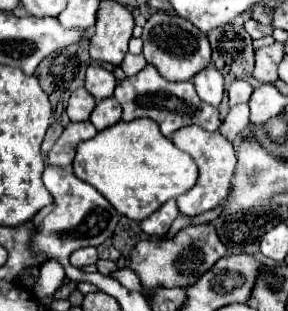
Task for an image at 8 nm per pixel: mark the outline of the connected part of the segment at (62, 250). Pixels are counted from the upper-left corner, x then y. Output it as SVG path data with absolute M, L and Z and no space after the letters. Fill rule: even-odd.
M46 166L42 180L44 180L44 186L48 188L48 192L54 196L54 202L50 206L42 208L32 218L36 232L30 238L30 248L32 248L30 252L36 258L36 262L26 266L18 274L18 280L28 278L32 268L40 268L40 254L46 256L46 260L60 262L64 268L70 266L68 256L74 250L84 248L84 246L100 246L114 234L114 228L118 224L118 212L108 204L108 200L94 186L76 178L74 172L64 170L64 168Z

